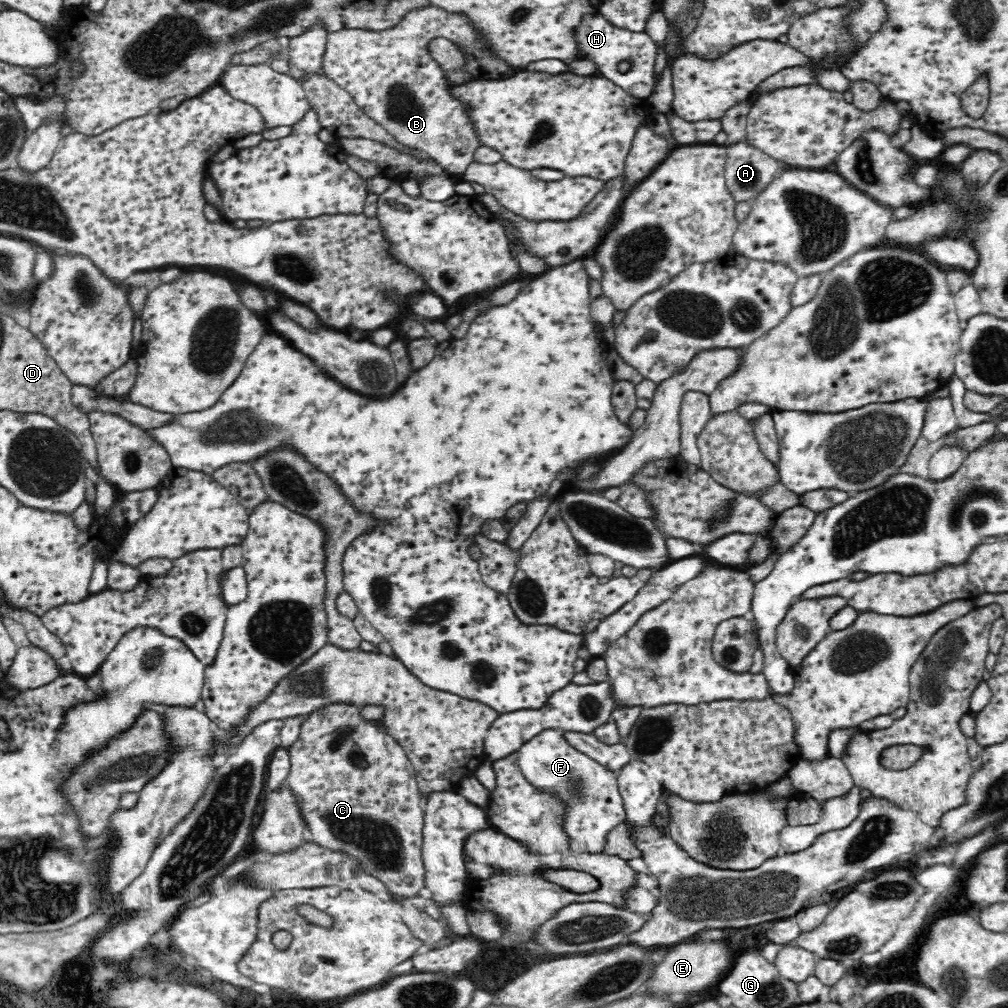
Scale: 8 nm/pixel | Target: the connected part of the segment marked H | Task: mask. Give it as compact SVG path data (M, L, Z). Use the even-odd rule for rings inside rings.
M600 12L583 14L573 28L576 41L576 57L578 61L594 63L597 70L604 74L604 78L620 86L628 94L643 100L654 88L655 60L658 55L654 41L646 32L632 32L618 28ZM628 62L628 70L620 72L618 64Z

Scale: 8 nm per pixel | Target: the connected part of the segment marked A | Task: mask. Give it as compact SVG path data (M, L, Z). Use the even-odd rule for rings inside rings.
M745 140L726 145L725 185L736 202L752 200L778 170L778 160Z

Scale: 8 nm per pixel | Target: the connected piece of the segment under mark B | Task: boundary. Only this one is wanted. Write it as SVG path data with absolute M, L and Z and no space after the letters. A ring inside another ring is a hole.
M431 4L422 10L406 14L398 26L388 30L371 31L343 28L338 32L327 34L323 73L340 89L344 89L350 94L356 107L360 108L374 123L378 123L384 130L387 130L400 143L418 149L432 157L448 174L460 174L473 162L472 155L481 144L473 133L473 126L468 119L468 109L464 105L456 103L447 94L447 89L450 88L451 84L446 81L440 66L436 65L430 57L429 44L436 37L449 38L465 52L467 69L476 79L508 78L516 72L488 53L488 48L484 47L481 36L475 34L475 30L471 28L471 24L465 16L447 14Z

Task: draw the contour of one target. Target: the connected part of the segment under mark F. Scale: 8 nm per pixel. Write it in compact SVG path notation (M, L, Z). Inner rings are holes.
M562 729L544 730L517 750L519 772L535 792L551 794L562 801L564 826L570 851L596 854L603 852L606 835L626 819L626 809L615 770L596 762L584 751L576 749Z

